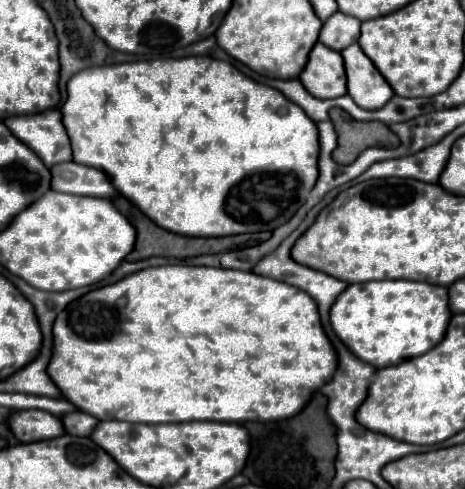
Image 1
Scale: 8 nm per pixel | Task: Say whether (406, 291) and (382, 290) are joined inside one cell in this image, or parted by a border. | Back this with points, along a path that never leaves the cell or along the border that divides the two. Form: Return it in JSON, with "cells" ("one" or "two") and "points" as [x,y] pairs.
{"cells":"one","points":[[394,288]]}

